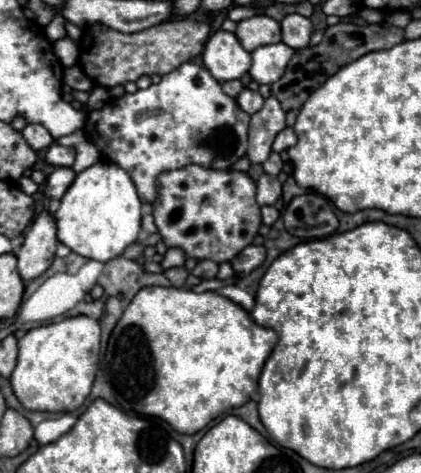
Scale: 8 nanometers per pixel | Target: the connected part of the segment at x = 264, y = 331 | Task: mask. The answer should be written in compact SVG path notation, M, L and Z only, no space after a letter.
M146 287L134 295L116 323L104 359L112 385L136 413L160 417L174 431L192 435L202 431L218 415L248 403L258 389L262 365L276 341L278 333L274 333L274 329L256 325L246 309L216 291L194 293L176 287Z

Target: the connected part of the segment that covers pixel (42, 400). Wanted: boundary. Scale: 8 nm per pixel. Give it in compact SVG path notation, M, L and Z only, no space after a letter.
M86 315L30 329L18 341L18 365L10 377L14 395L30 411L76 411L90 395L98 369L98 347L100 325Z

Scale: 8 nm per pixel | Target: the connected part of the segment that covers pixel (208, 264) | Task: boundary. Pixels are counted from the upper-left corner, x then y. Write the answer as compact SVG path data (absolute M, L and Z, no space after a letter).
M198 261L198 265L192 269L192 273L200 279L214 279L218 273L218 263L214 261Z

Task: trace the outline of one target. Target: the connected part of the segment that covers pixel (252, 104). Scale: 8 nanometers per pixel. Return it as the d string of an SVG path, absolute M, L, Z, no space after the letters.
M242 89L242 93L238 95L236 101L248 115L254 115L264 105L264 97L258 91L250 91L250 89Z

